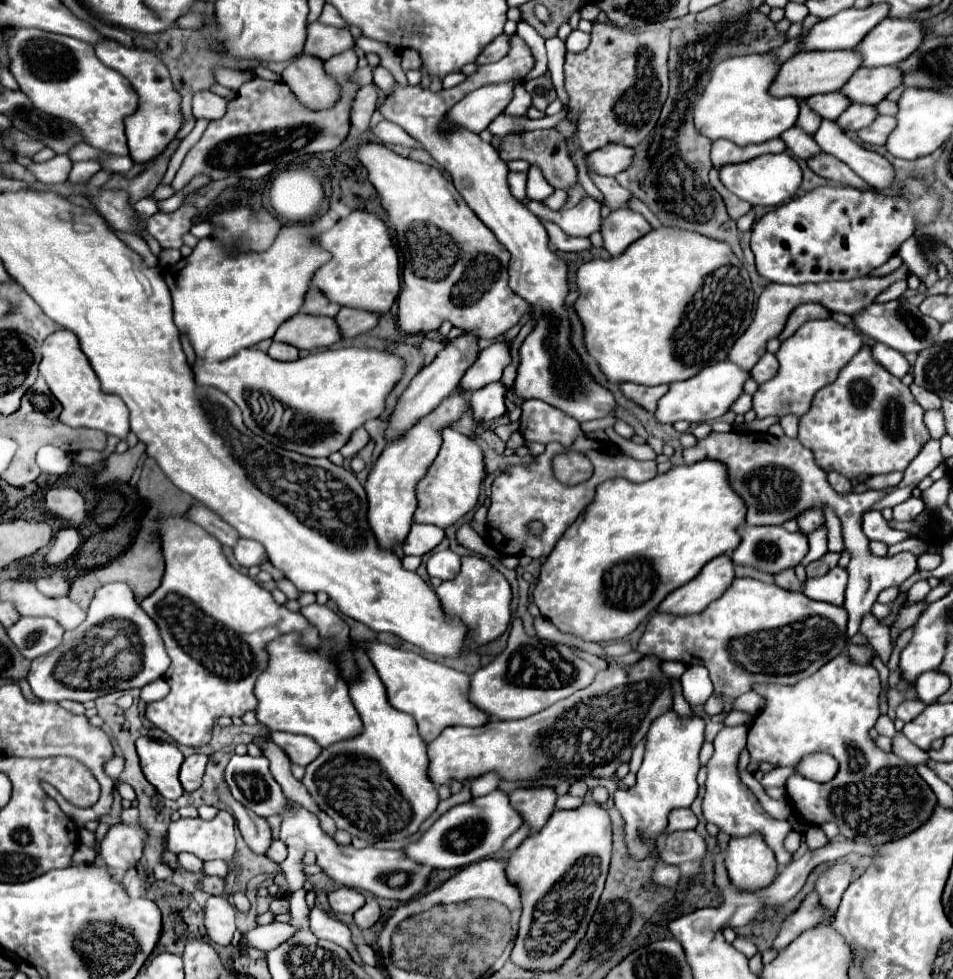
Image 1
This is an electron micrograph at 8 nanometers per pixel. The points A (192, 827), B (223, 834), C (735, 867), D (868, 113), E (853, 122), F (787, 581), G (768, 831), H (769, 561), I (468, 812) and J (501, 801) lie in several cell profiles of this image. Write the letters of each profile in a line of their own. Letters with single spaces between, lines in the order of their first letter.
A B
C
D E
F
G
H
I J

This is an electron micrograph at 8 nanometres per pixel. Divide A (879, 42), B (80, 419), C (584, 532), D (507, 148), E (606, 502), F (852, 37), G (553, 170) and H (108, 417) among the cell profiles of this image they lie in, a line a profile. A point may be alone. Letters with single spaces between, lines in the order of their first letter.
A
B H
C E
D G
F

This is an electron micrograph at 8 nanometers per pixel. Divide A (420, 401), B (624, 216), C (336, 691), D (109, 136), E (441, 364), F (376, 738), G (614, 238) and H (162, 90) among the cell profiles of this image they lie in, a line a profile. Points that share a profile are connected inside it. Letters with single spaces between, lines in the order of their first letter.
A E
B G
C
D
F
H

